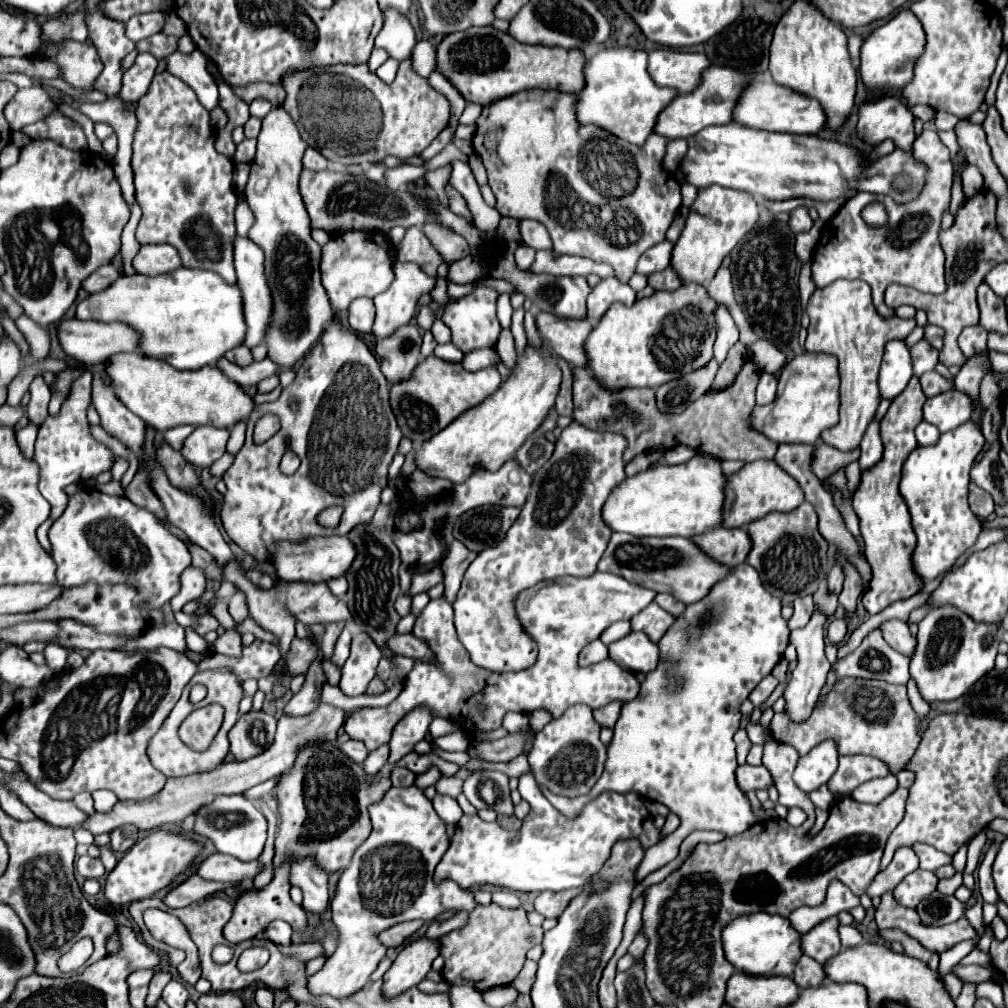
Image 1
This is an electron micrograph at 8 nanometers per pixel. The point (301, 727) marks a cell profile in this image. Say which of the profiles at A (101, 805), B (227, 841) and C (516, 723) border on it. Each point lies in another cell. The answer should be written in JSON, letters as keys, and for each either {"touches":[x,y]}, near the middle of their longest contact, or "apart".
{"A":{"touches":[106,811]},"B":{"touches":[215,797]},"C":"apart"}

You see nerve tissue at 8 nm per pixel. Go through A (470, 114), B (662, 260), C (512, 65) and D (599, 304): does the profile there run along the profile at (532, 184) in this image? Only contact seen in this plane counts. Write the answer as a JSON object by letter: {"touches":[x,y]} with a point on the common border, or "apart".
{"A":{"touches":[479,116]},"B":{"touches":[645,251]},"C":{"touches":[532,88]},"D":{"touches":[620,280]}}

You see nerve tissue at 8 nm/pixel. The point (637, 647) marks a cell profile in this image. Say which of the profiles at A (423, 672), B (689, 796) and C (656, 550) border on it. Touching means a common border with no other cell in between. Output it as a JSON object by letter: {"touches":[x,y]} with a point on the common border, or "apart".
{"A":{"touches":[622,667]},"B":{"touches":[658,661]},"C":"apart"}

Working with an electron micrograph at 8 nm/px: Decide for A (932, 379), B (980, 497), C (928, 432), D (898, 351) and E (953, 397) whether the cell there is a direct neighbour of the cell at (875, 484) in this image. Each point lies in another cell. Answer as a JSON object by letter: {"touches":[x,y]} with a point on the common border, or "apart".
{"A":{"touches":[922,389]},"B":"apart","C":{"touches":[914,432]},"D":{"touches":[904,387]},"E":{"touches":[922,409]}}

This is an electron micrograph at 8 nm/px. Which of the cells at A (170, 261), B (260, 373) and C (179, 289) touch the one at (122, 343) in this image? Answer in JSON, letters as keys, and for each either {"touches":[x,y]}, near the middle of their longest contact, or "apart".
{"A":"apart","B":"apart","C":{"touches":[114,321]}}

